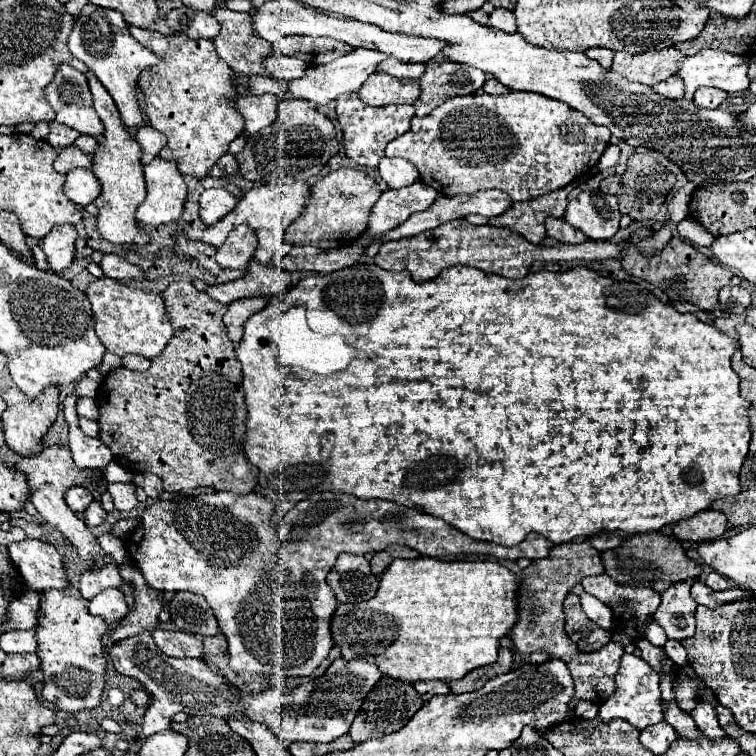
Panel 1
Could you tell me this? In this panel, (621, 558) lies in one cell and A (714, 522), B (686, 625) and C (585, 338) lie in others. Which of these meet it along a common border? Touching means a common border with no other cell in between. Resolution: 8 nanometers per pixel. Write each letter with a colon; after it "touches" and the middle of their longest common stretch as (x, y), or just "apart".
A: touches (679, 540)
B: touches (672, 584)
C: touches (641, 533)

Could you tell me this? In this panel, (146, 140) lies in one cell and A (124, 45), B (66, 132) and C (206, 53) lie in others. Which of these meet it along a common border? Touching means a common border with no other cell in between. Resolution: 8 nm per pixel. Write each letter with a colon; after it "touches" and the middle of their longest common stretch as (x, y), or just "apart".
A: touches (140, 127)
B: apart
C: touches (162, 134)

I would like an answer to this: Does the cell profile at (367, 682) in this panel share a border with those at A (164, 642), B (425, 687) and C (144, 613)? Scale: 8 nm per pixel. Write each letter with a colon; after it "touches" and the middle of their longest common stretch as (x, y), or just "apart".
A: touches (167, 654)
B: apart
C: touches (134, 635)

